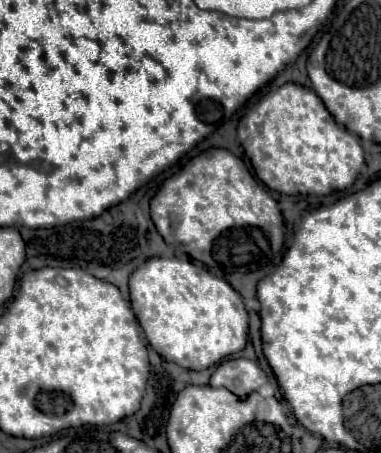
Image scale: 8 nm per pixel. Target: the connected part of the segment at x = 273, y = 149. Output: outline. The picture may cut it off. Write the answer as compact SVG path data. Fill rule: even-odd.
M294 83L269 91L250 107L239 121L238 141L258 179L286 195L330 195L348 189L364 165L358 137L332 119L312 89Z

